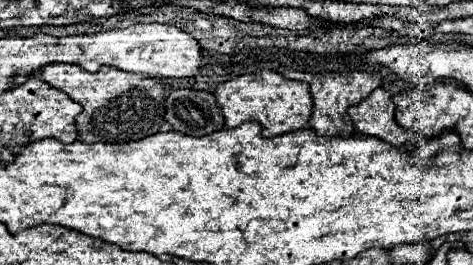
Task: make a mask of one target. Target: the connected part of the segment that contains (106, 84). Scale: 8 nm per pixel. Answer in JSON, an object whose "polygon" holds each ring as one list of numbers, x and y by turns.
{"polygon":[[73,64,45,66,39,76,83,106,83,116,77,116,77,130,81,140,87,144,123,144,141,140,159,132,161,124,165,122,165,90,161,82,149,76,123,72,113,66,103,66,97,74,89,74]]}

